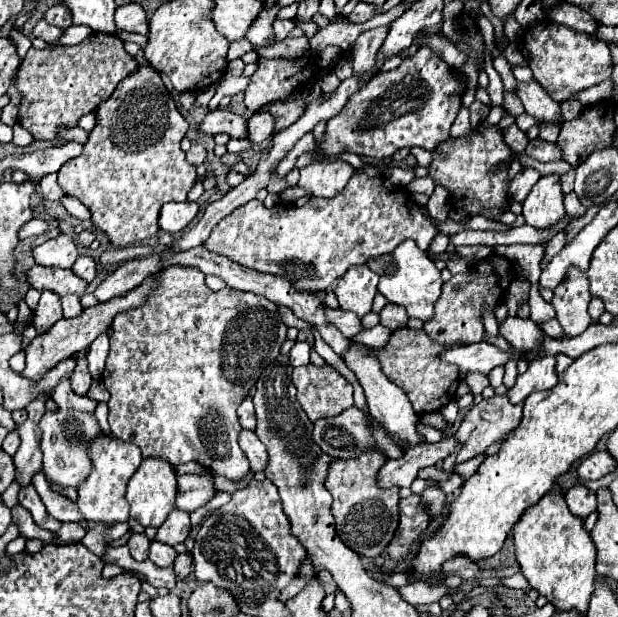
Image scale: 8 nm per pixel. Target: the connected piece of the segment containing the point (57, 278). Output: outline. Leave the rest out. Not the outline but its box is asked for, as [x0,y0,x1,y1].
[27,265,87,295]

